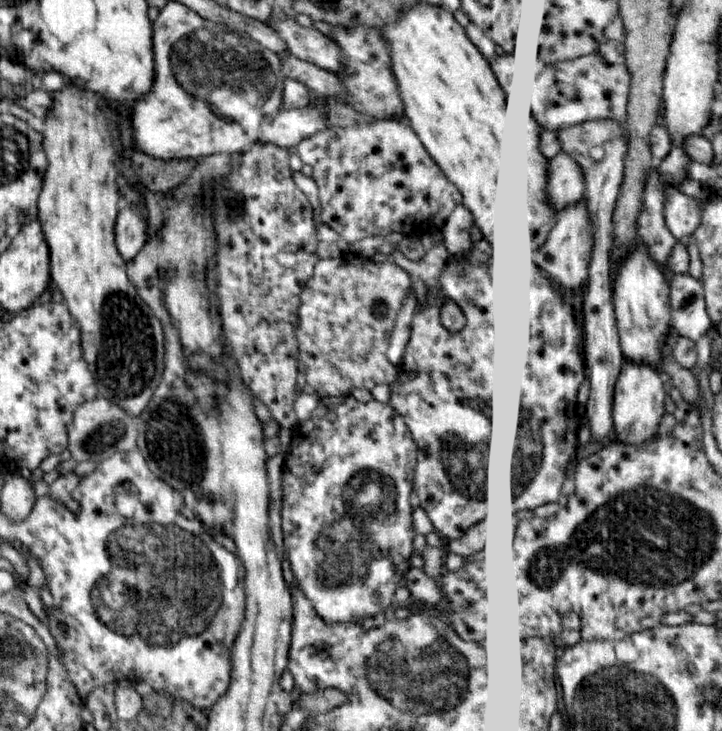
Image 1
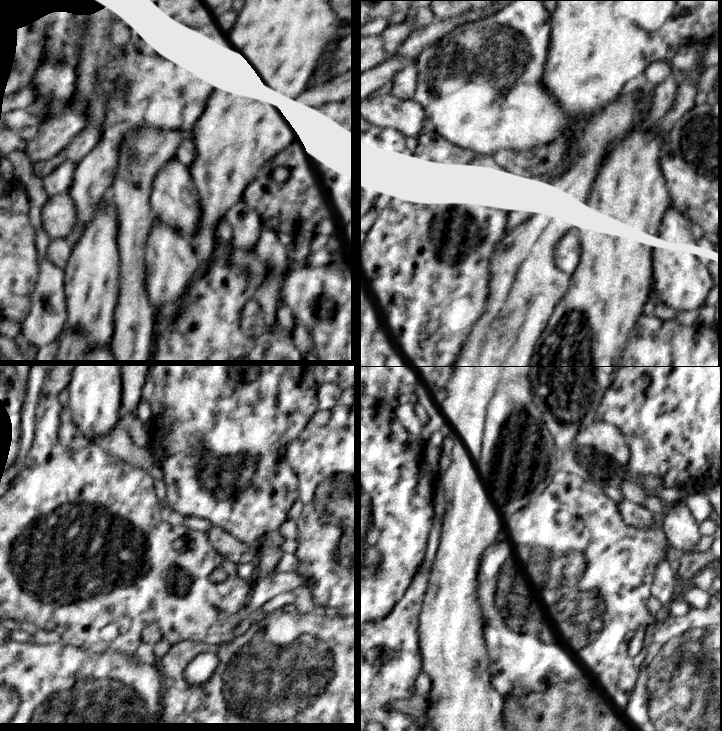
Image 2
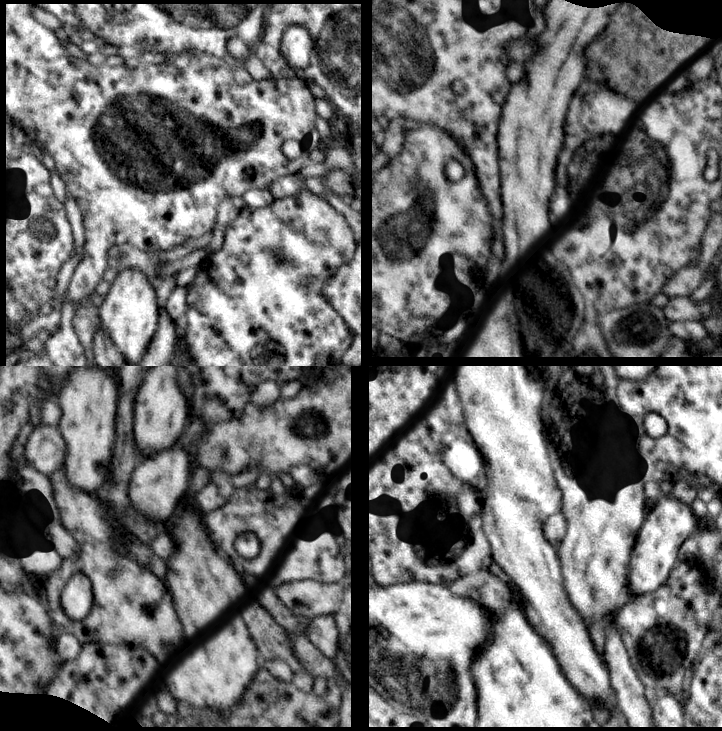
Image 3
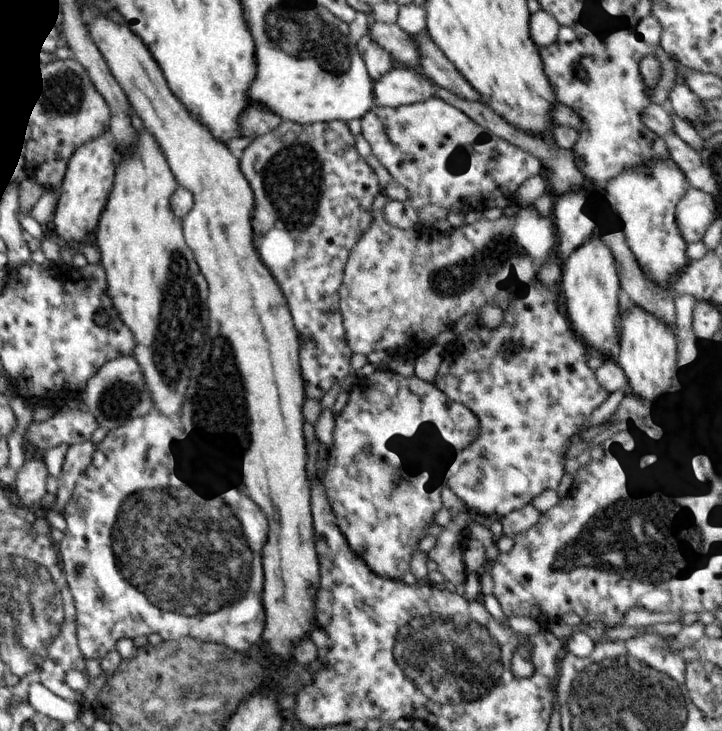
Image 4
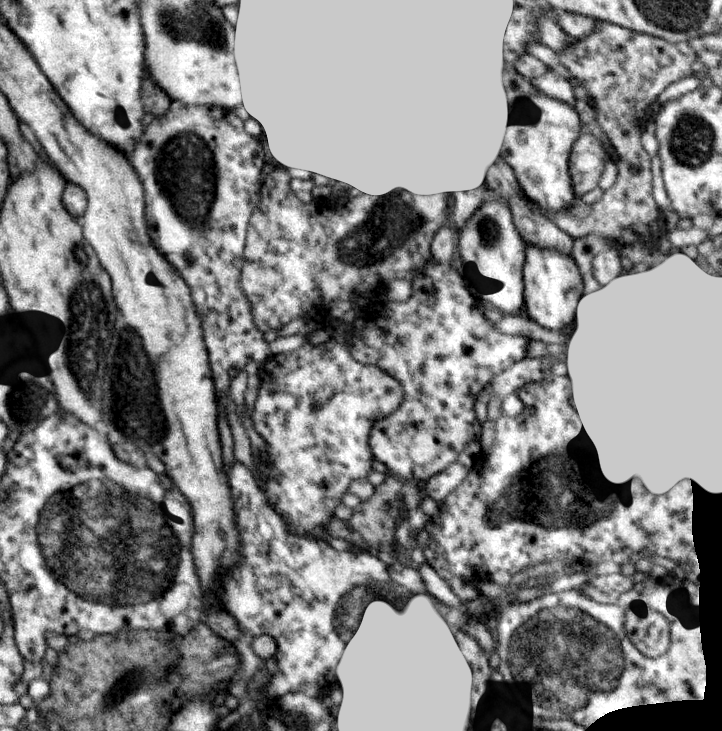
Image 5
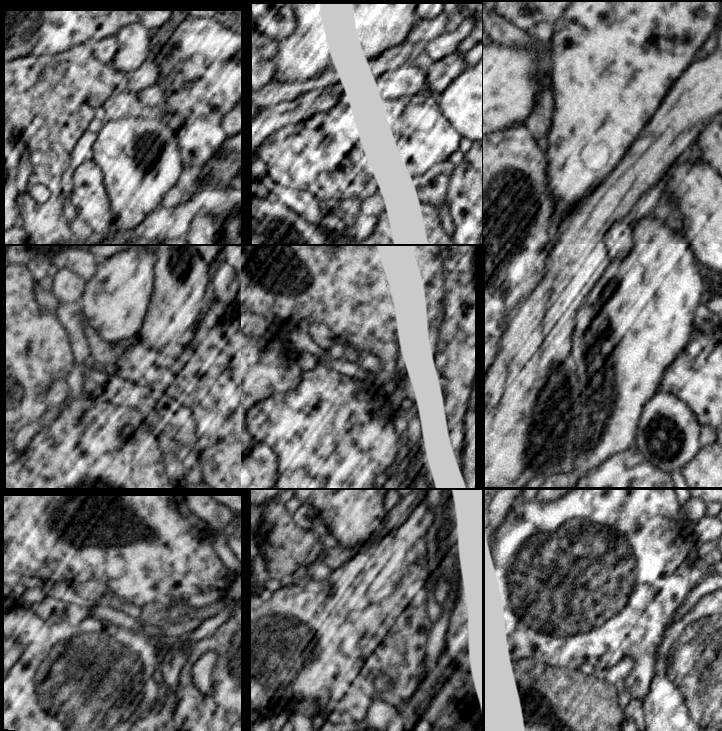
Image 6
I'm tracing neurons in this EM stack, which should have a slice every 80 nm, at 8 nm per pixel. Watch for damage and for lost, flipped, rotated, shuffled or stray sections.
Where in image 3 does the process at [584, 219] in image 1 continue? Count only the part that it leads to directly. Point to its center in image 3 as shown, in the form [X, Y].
[162, 412]

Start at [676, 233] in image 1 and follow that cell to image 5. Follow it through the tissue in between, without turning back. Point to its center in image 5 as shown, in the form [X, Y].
[588, 159]

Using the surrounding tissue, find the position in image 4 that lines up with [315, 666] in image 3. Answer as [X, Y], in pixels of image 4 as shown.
[377, 25]

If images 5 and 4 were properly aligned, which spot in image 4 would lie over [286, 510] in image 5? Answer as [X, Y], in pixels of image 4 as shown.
[358, 533]

